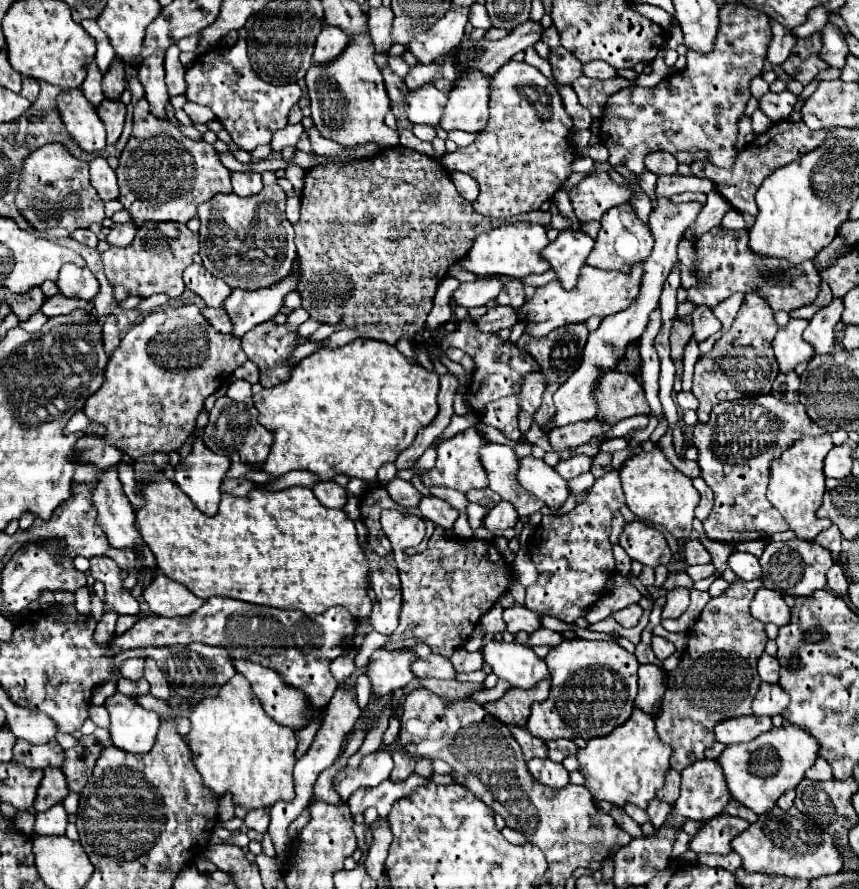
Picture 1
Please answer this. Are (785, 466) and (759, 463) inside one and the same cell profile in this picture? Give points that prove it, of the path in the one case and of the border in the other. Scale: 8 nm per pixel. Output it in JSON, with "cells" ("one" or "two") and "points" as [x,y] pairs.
{"cells":"two","points":[[773,505],[767,500],[766,495],[770,480],[770,467],[773,460],[780,458],[785,450],[788,450],[803,436],[811,436]]}

